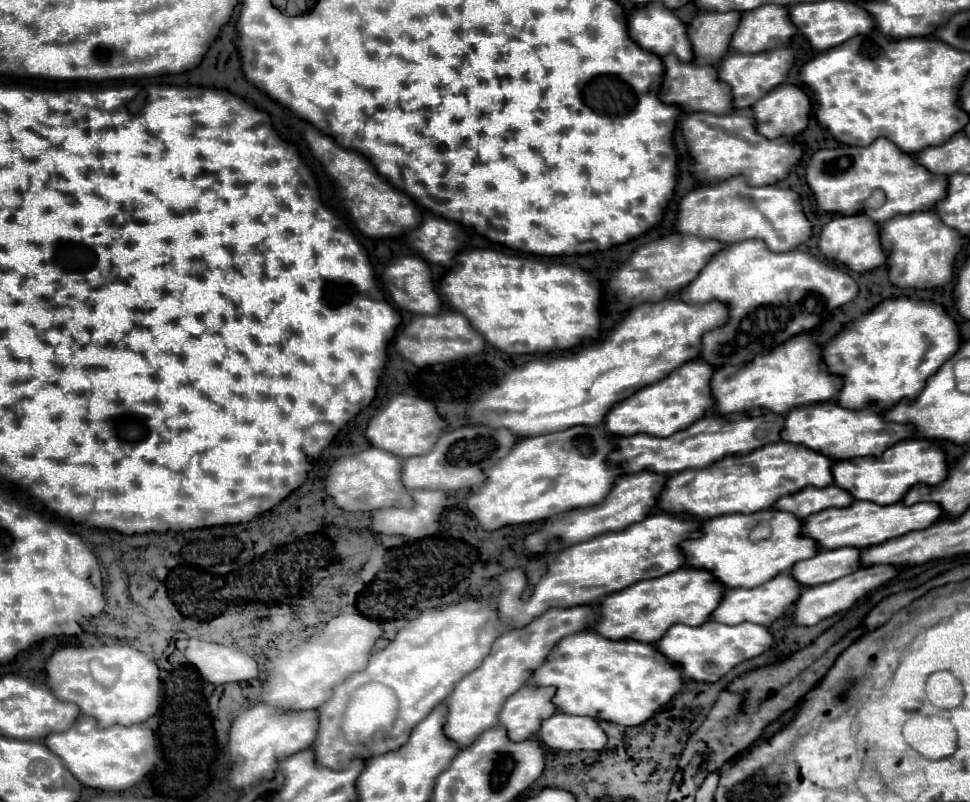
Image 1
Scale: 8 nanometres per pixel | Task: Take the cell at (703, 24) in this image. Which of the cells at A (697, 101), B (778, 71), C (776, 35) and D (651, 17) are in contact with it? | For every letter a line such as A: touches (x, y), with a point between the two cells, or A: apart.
A: touches (704, 64)
B: touches (723, 57)
C: touches (735, 31)
D: touches (691, 42)

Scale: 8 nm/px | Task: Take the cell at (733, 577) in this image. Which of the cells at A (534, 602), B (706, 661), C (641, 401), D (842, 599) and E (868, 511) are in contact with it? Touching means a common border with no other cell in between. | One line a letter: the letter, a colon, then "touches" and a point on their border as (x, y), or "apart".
A: touches (691, 538)
B: apart
C: apart
D: apart
E: touches (809, 535)

